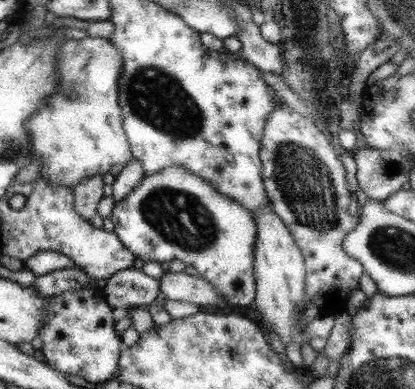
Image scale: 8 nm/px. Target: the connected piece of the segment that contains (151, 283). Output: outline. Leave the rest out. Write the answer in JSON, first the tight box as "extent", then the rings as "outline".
{"extent":[102,267,160,313],"outline":[[[132,267],[115,272],[107,279],[102,292],[108,304],[121,313],[129,306],[148,305],[156,301],[160,283],[157,278]]]}

